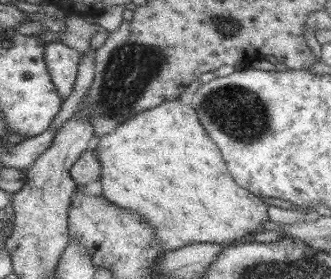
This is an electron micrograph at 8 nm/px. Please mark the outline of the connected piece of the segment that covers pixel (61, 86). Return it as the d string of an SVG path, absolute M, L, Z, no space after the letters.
M62 42L46 43L44 61L50 74L52 85L58 95L66 101L74 89L74 81L78 75L81 53Z

